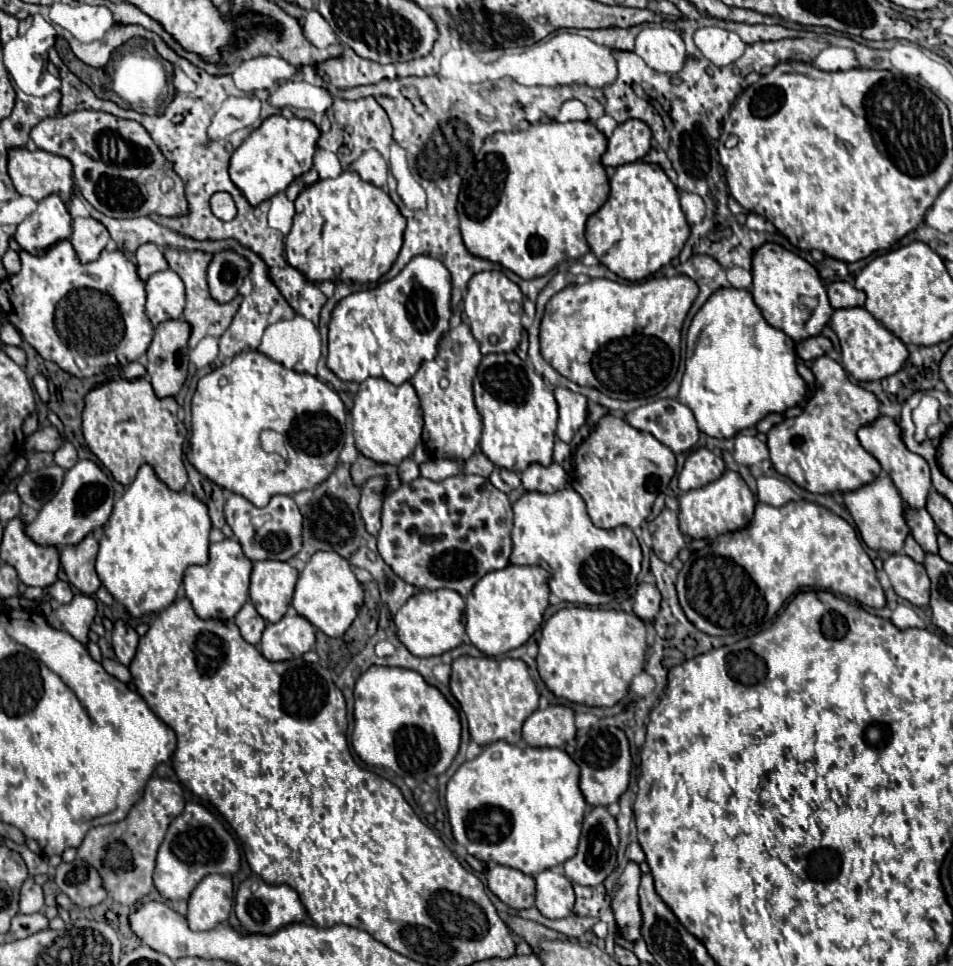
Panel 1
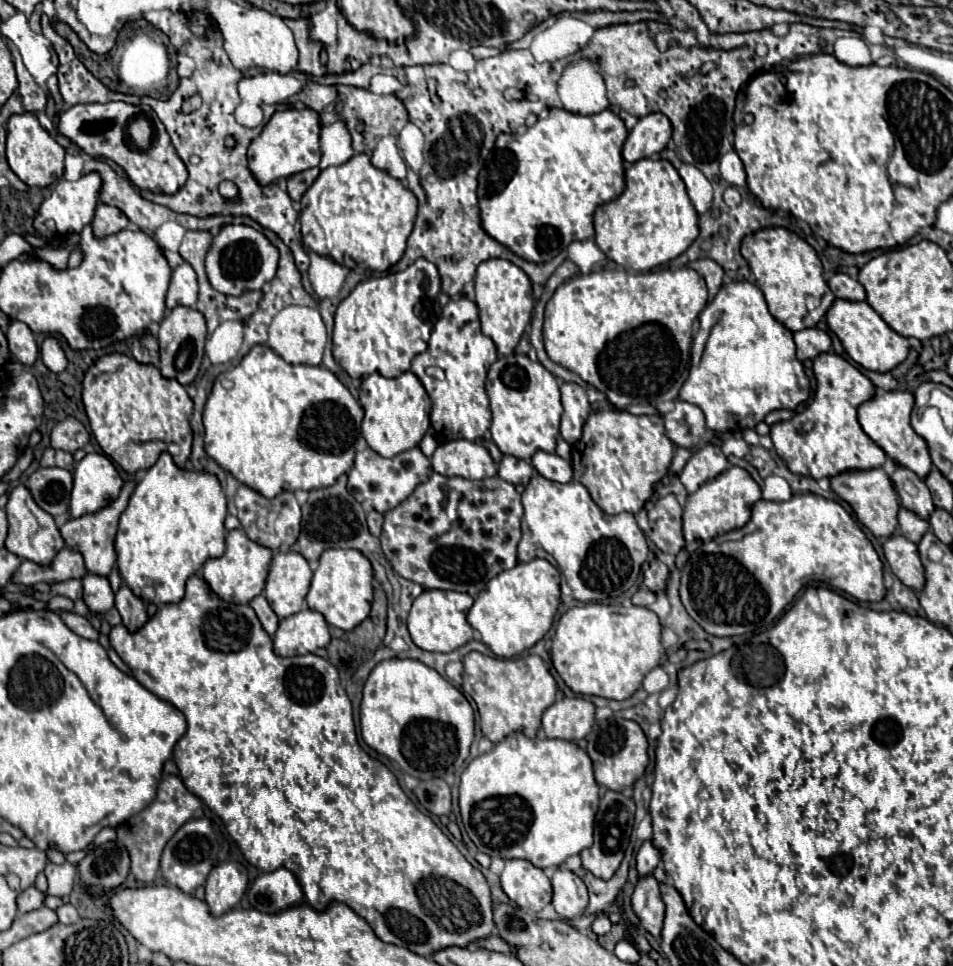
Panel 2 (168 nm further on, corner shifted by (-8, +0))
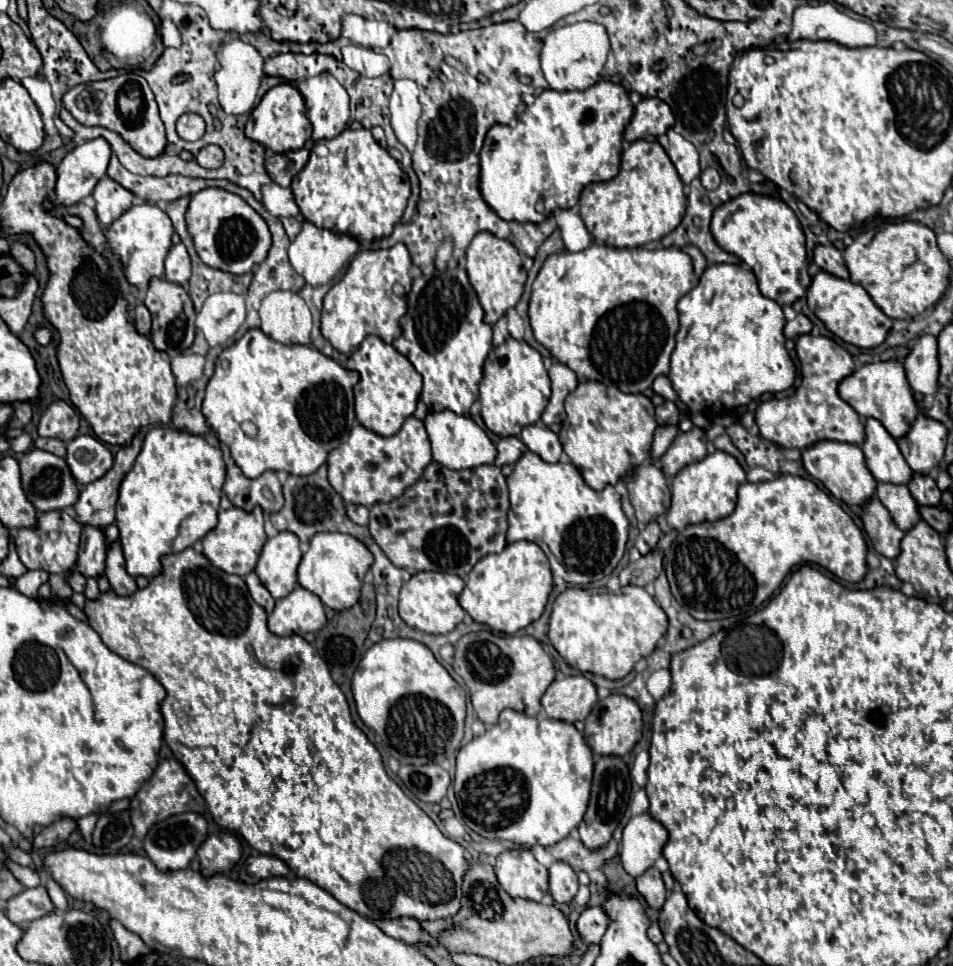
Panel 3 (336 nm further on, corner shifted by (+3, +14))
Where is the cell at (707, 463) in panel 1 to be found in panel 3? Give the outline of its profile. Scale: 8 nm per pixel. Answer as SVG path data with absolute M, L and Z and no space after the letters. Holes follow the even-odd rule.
M693 426L689 432L677 434L677 438L671 442L669 450L661 458L663 474L667 478L673 478L681 468L685 468L691 462L699 462L707 456L707 438L705 432L697 426Z

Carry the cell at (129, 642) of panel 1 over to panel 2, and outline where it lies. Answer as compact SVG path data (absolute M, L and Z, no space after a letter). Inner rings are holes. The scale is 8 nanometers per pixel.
M122 584L120 590L116 592L116 608L122 616L124 626L128 626L132 632L138 630L140 626L144 626L144 622L148 620L144 600L136 598L126 584Z

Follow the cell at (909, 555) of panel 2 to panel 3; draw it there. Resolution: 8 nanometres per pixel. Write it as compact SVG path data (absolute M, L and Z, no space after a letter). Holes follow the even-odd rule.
M871 498L863 506L863 510L863 526L867 536L871 538L873 548L885 558L895 560L901 554L901 540L905 532L899 530L897 524L893 524L889 510L877 498Z

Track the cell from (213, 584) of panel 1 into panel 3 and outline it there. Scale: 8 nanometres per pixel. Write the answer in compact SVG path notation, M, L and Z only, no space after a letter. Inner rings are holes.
M229 508L219 512L219 524L201 540L205 558L219 570L227 574L247 576L255 570L255 564L259 560L261 548L265 544L267 536L263 532L263 512L261 508L255 508L253 512L241 512L239 508Z

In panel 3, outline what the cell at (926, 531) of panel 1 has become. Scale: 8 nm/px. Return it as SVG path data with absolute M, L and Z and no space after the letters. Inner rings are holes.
M873 418L865 420L865 442L861 444L865 452L865 462L879 482L891 484L909 484L913 478L913 470L905 464L905 458L899 452L897 442L889 436L889 432Z

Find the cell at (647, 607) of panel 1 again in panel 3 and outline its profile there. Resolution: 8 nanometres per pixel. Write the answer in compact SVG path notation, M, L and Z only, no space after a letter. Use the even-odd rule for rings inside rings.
M657 522L647 524L647 526L639 532L637 542L635 542L635 548L639 550L639 554L645 556L645 554L649 554L651 550L655 550L655 546L657 546L657 542L659 542L659 536L661 536L659 524L657 524Z

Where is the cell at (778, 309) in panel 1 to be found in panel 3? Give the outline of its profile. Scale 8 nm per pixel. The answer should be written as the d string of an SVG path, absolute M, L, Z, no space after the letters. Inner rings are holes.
M741 194L717 208L711 220L711 232L727 252L739 256L757 276L763 296L781 306L801 300L811 284L805 254L805 234L795 212L783 202L757 194Z

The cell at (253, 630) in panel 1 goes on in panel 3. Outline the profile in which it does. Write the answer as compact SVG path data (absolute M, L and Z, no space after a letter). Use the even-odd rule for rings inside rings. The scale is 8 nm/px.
M251 572L251 574L247 574L245 576L245 584L247 584L247 588L249 588L249 594L251 594L251 598L269 614L269 612L273 612L273 606L275 606L275 598L267 592L267 588L261 584L261 580L257 578L257 574L255 572Z

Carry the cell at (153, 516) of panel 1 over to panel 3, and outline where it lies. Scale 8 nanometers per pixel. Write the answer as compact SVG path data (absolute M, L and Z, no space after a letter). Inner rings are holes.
M153 426L141 452L121 482L115 504L115 524L125 556L127 574L153 578L163 570L161 558L191 548L217 524L225 462L221 450L207 444L203 436L177 432L169 426Z

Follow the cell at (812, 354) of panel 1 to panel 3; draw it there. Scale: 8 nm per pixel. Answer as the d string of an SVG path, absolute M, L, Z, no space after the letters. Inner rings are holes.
M797 314L793 320L789 320L787 324L785 324L785 336L789 338L789 340L795 340L795 338L799 338L799 336L803 336L803 334L809 334L811 332L811 328L813 328L813 324L811 324L811 320L805 316L805 314Z

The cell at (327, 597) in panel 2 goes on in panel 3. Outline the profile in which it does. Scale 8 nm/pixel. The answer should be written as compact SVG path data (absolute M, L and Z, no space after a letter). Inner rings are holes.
M319 532L311 538L311 546L297 570L299 584L319 596L319 600L333 610L347 610L359 600L359 590L365 578L365 572L373 564L373 554L349 534Z

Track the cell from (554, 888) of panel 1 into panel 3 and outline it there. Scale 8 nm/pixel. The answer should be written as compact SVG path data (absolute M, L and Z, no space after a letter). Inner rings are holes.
M555 862L549 868L549 892L555 902L571 902L577 894L577 874L567 862Z

